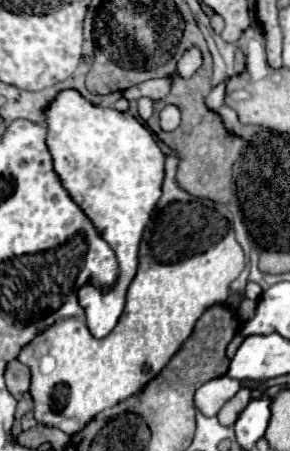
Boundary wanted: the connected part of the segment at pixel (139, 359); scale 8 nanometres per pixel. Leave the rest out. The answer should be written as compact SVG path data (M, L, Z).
M172 151L172 153L166 157L166 177L164 177L164 185L162 185L162 197L160 197L160 201L158 201L158 205L156 205L156 211L154 211L154 215L152 215L152 221L150 221L150 225L146 227L144 237L142 237L142 243L140 243L140 265L138 265L138 273L136 273L134 281L132 281L130 287L128 287L126 307L124 307L124 313L122 313L118 325L114 327L114 331L112 331L108 337L104 337L104 339L96 339L96 337L90 337L90 331L88 331L84 319L64 319L64 321L56 323L54 327L50 327L48 331L44 331L42 335L38 335L30 345L26 345L26 347L22 349L18 361L24 363L24 365L28 365L30 371L32 371L34 419L36 419L38 423L48 425L48 427L54 427L54 429L60 429L60 431L64 431L64 433L68 433L68 435L74 435L74 433L82 431L82 427L86 427L86 423L90 423L100 411L118 405L120 401L128 399L130 395L140 393L140 391L144 389L144 385L146 385L148 381L152 381L152 379L166 367L166 363L172 359L172 355L174 355L174 353L180 349L180 345L190 337L190 333L194 331L194 325L196 325L198 317L200 317L208 307L226 301L226 297L228 297L228 293L230 293L230 283L242 273L246 261L244 261L244 251L242 251L242 247L240 247L238 241L234 239L234 227L232 227L232 213L230 213L230 209L228 209L226 205L216 205L216 203L210 203L210 201L204 201L204 199L196 199L196 197L188 195L184 189L180 189L180 187L176 185L176 179L174 179L176 167L178 167L178 157L176 157L176 153Z

